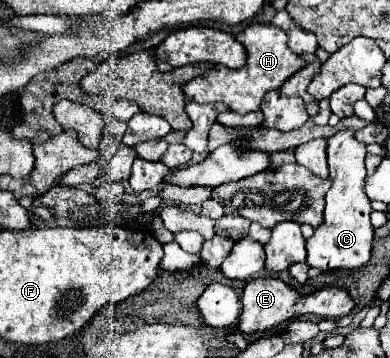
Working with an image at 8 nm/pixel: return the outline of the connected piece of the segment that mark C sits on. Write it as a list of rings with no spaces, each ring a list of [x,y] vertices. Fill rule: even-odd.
[[[352,129],[338,131],[328,139],[328,165],[330,165],[330,179],[332,187],[326,193],[326,209],[324,221],[316,227],[314,235],[306,241],[306,263],[308,267],[316,269],[334,269],[334,263],[346,263],[346,267],[362,267],[370,259],[374,227],[370,223],[370,199],[364,193],[366,183],[366,143],[360,143]]]

